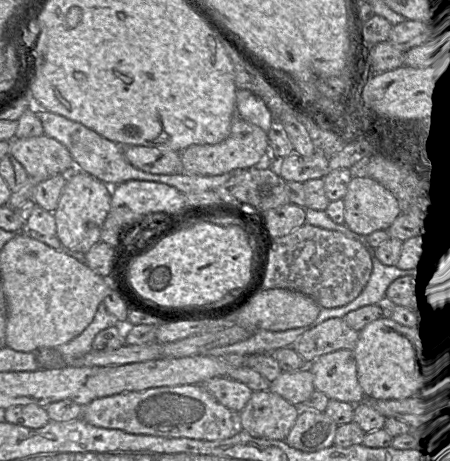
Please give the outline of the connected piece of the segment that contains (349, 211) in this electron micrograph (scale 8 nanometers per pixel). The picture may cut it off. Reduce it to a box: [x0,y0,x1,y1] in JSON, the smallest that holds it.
[342,177,400,236]

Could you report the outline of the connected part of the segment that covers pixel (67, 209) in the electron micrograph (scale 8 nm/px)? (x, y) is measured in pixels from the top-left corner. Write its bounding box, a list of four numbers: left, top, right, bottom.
[53,170,111,254]

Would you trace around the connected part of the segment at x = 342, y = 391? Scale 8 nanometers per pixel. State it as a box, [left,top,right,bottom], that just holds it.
[308,348,365,405]

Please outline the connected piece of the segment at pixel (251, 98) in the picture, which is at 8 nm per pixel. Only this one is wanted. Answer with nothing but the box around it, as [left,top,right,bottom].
[236,89,272,133]

